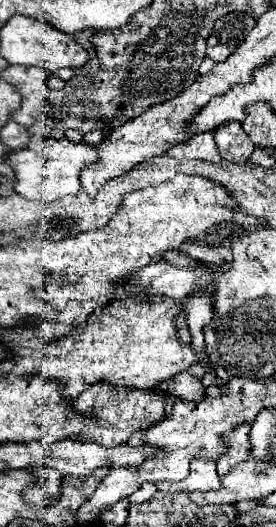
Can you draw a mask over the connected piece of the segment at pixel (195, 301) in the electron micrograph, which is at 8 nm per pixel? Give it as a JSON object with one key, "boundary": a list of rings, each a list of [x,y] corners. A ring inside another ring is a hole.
{"boundary":[[[204,293],[186,299],[184,309],[188,311],[188,329],[192,333],[192,343],[196,349],[204,349],[202,327],[204,323],[212,321],[212,295]]]}

